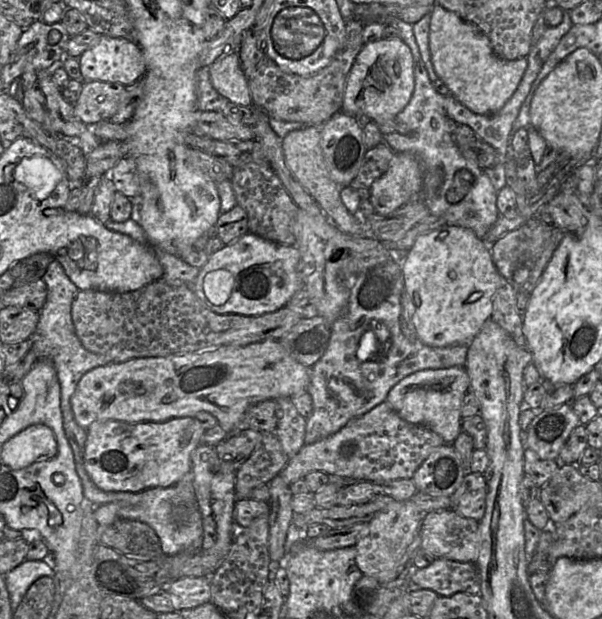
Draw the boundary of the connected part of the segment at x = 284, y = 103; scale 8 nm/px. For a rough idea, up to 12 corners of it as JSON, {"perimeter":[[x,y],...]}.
{"perimeter":[[345,23],[330,63],[311,76],[264,56],[247,77],[269,117],[320,127],[340,112],[364,24]]}

